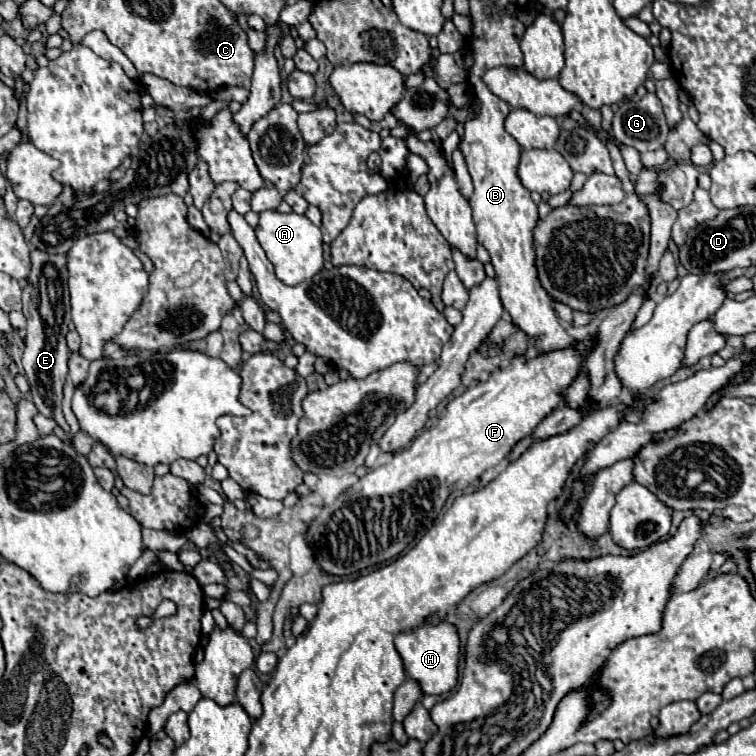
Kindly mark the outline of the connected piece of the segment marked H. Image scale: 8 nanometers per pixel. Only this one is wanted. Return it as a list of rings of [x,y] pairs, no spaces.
[[[426,620],[416,630],[398,634],[394,644],[398,654],[402,656],[408,678],[418,680],[424,694],[446,694],[456,686],[460,666],[460,636],[454,624],[450,624],[448,620],[440,620],[438,624]]]

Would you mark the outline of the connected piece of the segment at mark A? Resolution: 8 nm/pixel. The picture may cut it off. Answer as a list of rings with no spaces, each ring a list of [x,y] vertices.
[[[266,210],[260,214],[260,224],[256,228],[256,236],[258,236],[258,242],[264,248],[268,260],[274,264],[276,276],[288,286],[296,286],[304,280],[310,280],[324,266],[322,232],[306,216],[300,216],[294,212],[280,214],[276,210]]]

